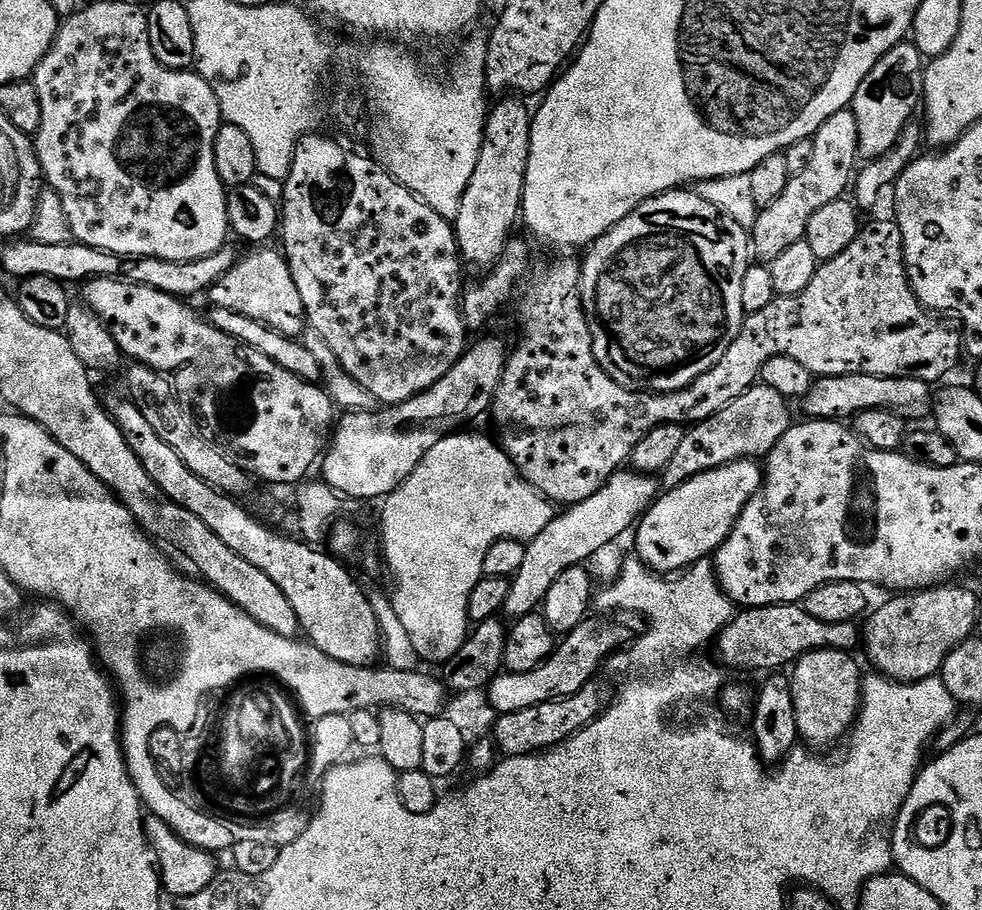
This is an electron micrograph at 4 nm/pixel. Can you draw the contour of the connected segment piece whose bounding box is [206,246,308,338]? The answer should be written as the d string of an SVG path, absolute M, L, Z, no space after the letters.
M272 246L245 251L240 261L228 273L222 274L218 282L214 282L206 296L213 300L211 303L215 307L234 310L234 314L246 314L246 318L269 324L287 336L300 338L306 332L308 315L302 306L302 294L298 294L298 286L294 286L294 274L290 274L290 266Z

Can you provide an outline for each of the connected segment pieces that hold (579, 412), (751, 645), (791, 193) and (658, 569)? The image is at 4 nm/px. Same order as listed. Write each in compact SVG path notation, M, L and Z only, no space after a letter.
M892 218L872 220L869 224L867 221L861 227L860 233L854 238L854 242L850 242L850 246L846 246L846 250L842 250L842 254L838 254L838 258L825 260L817 267L814 282L810 282L810 286L806 286L806 290L802 290L802 294L777 296L770 302L770 306L766 306L766 310L758 310L745 315L742 330L738 334L738 338L734 338L734 342L730 342L730 350L726 350L726 354L722 354L722 362L718 362L718 366L714 366L706 374L702 374L702 378L698 378L689 388L683 388L677 392L634 392L626 386L618 386L618 382L614 382L614 378L610 378L610 374L606 374L606 370L602 370L602 366L598 366L590 338L590 326L586 322L586 314L582 306L581 271L582 264L579 259L556 260L553 262L552 268L546 269L541 276L536 276L529 282L528 289L525 290L524 297L520 300L520 341L517 342L516 348L514 344L514 347L509 351L508 361L490 409L490 416L496 419L496 424L500 427L498 443L504 449L505 454L514 462L520 477L526 482L530 482L530 486L534 486L534 490L541 492L547 500L551 500L553 505L556 506L571 506L578 502L586 502L586 498L598 494L598 490L602 490L602 486L609 478L616 472L621 471L631 461L634 446L638 446L638 442L642 442L642 438L646 438L646 434L650 434L650 430L654 430L654 426L659 424L682 424L685 426L700 424L706 418L718 414L718 410L730 406L730 402L734 402L734 398L746 394L746 390L759 381L762 366L770 358L778 358L779 356L795 358L796 361L802 362L802 366L806 366L806 370L810 370L813 377L816 378L845 376L846 374L870 374L882 378L918 378L922 382L935 385L936 380L950 375L955 370L960 356L965 355L961 329L959 327L951 328L944 321L947 319L941 318L925 308L924 303L914 294L912 284L908 281L908 271L904 265L902 230L896 224L895 219Z
M775 604L761 608L745 608L737 611L731 622L721 630L714 641L715 659L725 669L737 668L740 672L772 674L795 665L808 652L833 648L851 653L860 648L862 628L856 622L821 622L806 614L800 604Z
M851 110L830 114L812 141L814 154L810 157L810 166L790 178L786 190L782 190L780 197L775 202L770 202L770 206L760 210L756 224L750 229L750 248L757 261L771 262L789 246L794 246L794 242L802 240L810 217L821 206L841 199L847 193L844 191L847 188L849 191L853 183L858 171L856 160L859 161L861 155L858 146L858 118L854 118Z
M739 460L738 462L730 462L726 466L722 466L718 470L706 470L706 474L698 474L694 478L690 478L686 482L682 482L682 486L667 489L663 494L656 497L655 502L648 507L648 511L640 517L635 525L636 532L636 552L635 555L651 572L657 574L680 574L685 570L697 564L700 560L707 560L722 546L722 542L726 542L726 538L730 538L730 534L734 530L734 526L738 522L738 518L742 514L742 510L746 506L746 502L750 502L750 498L754 498L754 494L764 485L764 469L756 460Z

